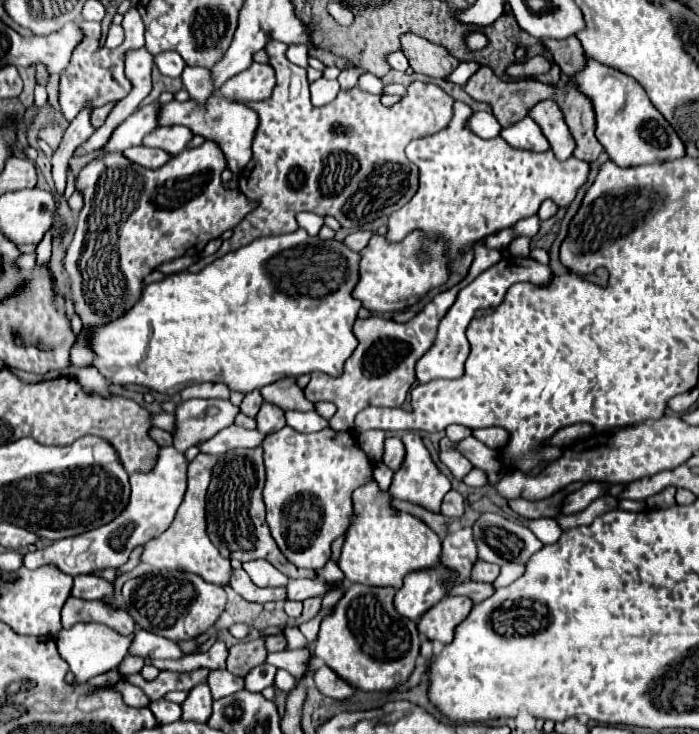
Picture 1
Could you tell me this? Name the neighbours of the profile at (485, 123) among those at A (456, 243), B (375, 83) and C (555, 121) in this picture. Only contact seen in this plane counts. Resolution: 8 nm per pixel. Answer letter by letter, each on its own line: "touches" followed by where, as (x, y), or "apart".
A: touches (476, 133)
B: apart
C: apart

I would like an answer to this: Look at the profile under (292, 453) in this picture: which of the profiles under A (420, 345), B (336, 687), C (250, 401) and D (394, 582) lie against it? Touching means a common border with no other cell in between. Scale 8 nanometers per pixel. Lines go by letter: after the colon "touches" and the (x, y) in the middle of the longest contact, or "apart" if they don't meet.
A: touches (339, 430)
B: apart
C: apart
D: touches (352, 504)

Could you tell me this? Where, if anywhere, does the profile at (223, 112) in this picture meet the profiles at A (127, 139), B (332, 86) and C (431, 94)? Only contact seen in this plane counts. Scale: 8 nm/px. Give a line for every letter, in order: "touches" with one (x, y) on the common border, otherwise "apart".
A: touches (157, 115)
B: apart
C: touches (253, 134)

